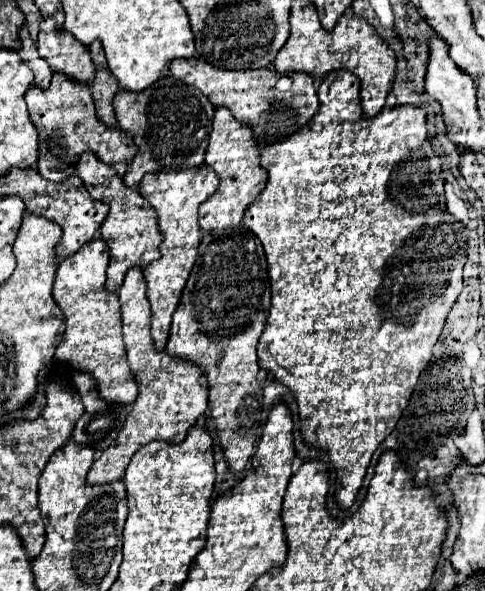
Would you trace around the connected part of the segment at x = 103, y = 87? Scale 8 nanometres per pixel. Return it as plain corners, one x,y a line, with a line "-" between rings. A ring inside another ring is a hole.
99,43
91,45
91,59
93,59
95,69
97,69
95,81
91,83
91,95
93,95
93,101
95,101
95,107
97,107
97,117
103,125
115,127
117,119
115,119
115,113
113,113
113,97
119,91
119,83
109,73
109,67
107,67
107,61
105,61
105,55
103,55
103,47

